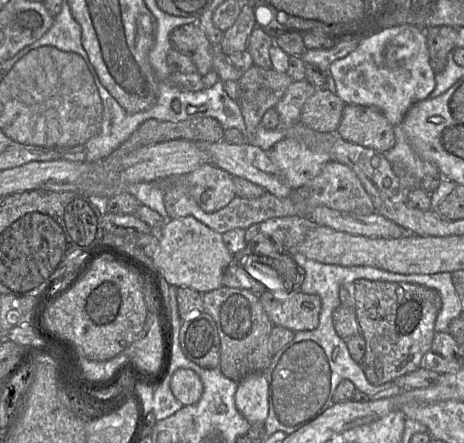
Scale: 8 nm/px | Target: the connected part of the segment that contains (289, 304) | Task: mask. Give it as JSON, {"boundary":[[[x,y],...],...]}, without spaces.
{"boundary":[[[266,290],[260,295],[264,311],[274,326],[293,332],[314,330],[319,325],[321,300],[301,291]]]}

